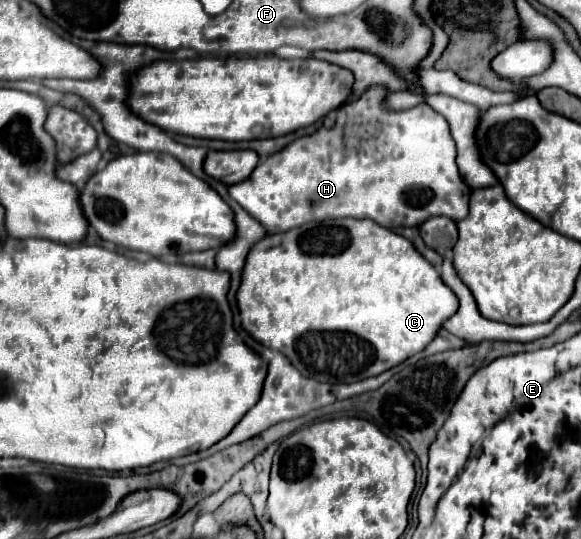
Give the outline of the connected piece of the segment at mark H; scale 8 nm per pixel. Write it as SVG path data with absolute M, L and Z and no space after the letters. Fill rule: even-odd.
M373 85L369 89L365 89L365 93L351 101L351 103L345 103L337 109L337 121L331 129L317 129L315 133L311 135L303 135L303 137L297 137L297 141L291 141L289 145L285 145L285 149L269 155L263 163L259 163L255 167L255 171L251 173L249 179L241 181L241 183L235 183L229 187L229 195L251 215L255 217L267 233L285 233L289 229L295 229L297 225L303 225L303 223L309 223L309 221L325 221L325 219L337 219L337 217L353 217L353 219L373 219L377 221L379 225L383 227L419 227L423 225L429 217L435 217L435 215L443 215L443 217L449 217L453 221L461 221L467 213L469 213L469 193L471 189L465 185L465 181L461 179L459 175L459 169L457 169L457 163L455 163L455 157L457 157L457 149L455 149L455 141L449 133L449 123L445 121L445 117L441 117L439 113L435 113L429 105L417 105L417 107L411 107L411 109L403 109L403 111L393 111L393 109L387 109L383 103L387 99L387 89L383 85Z

